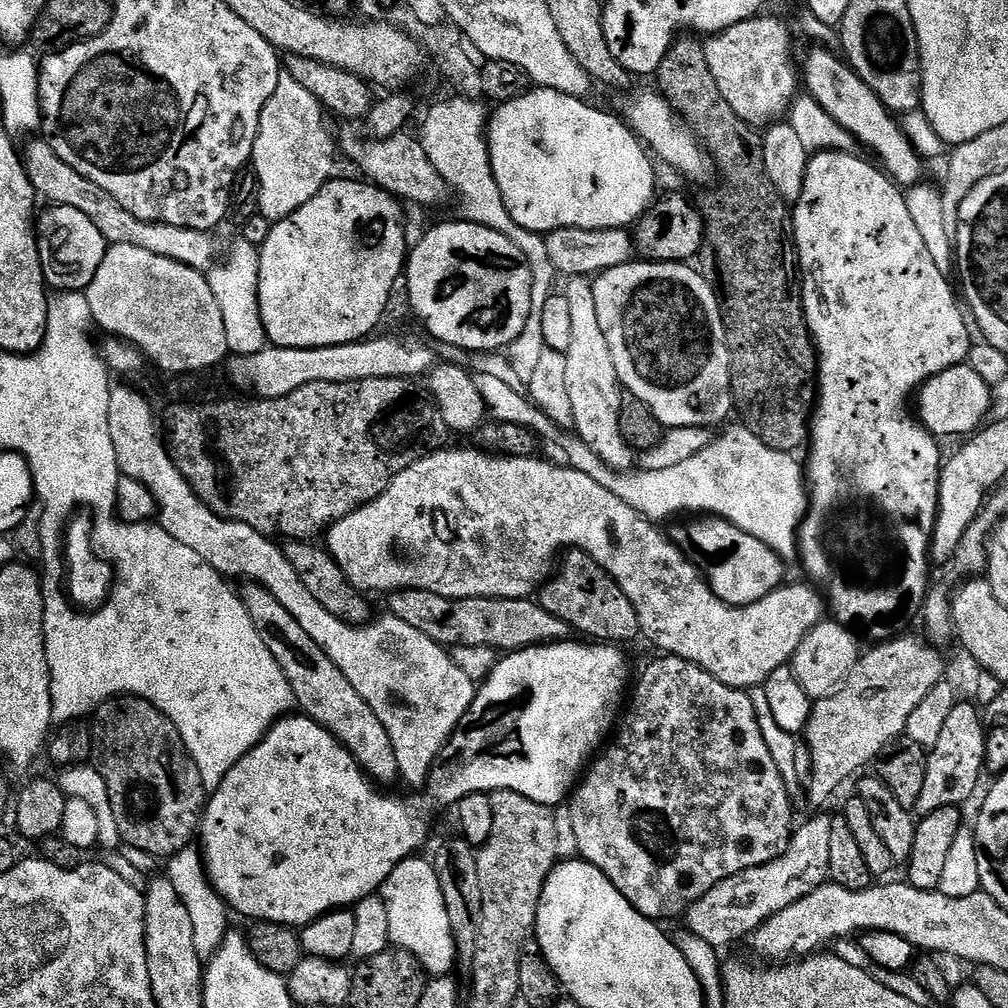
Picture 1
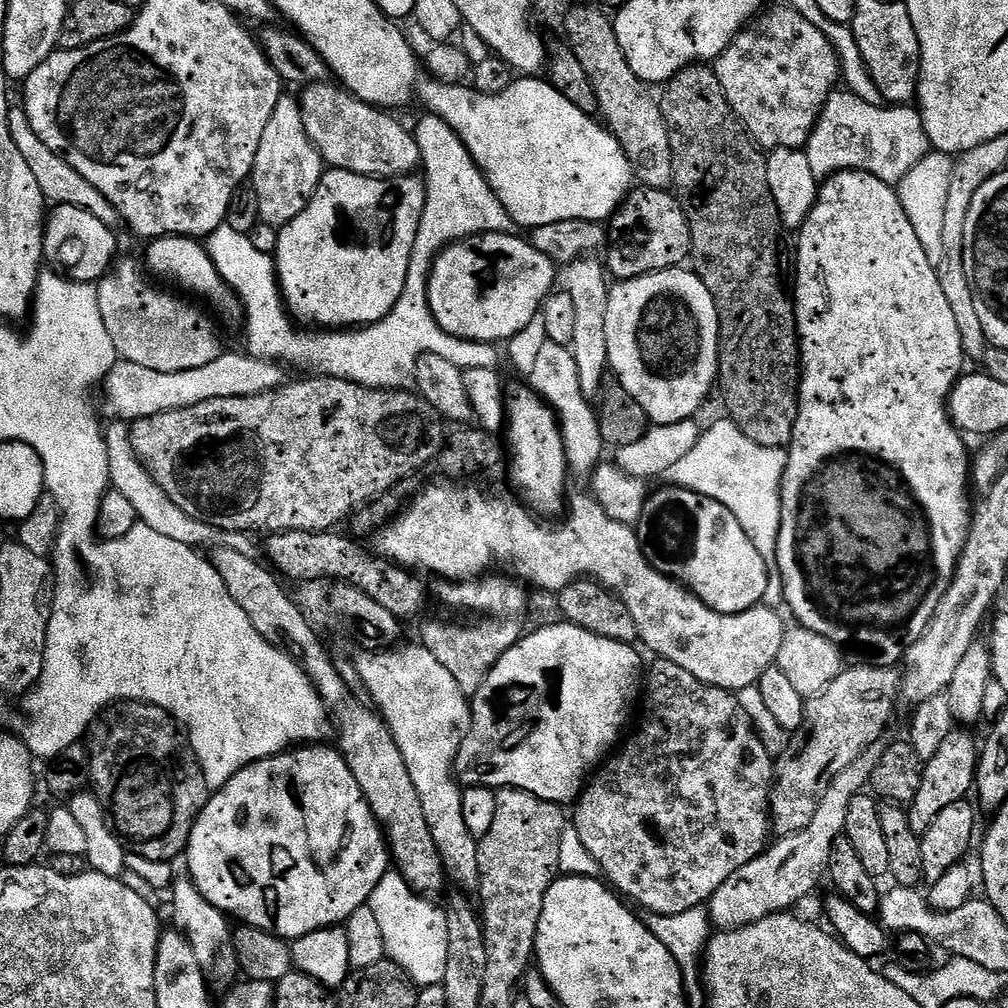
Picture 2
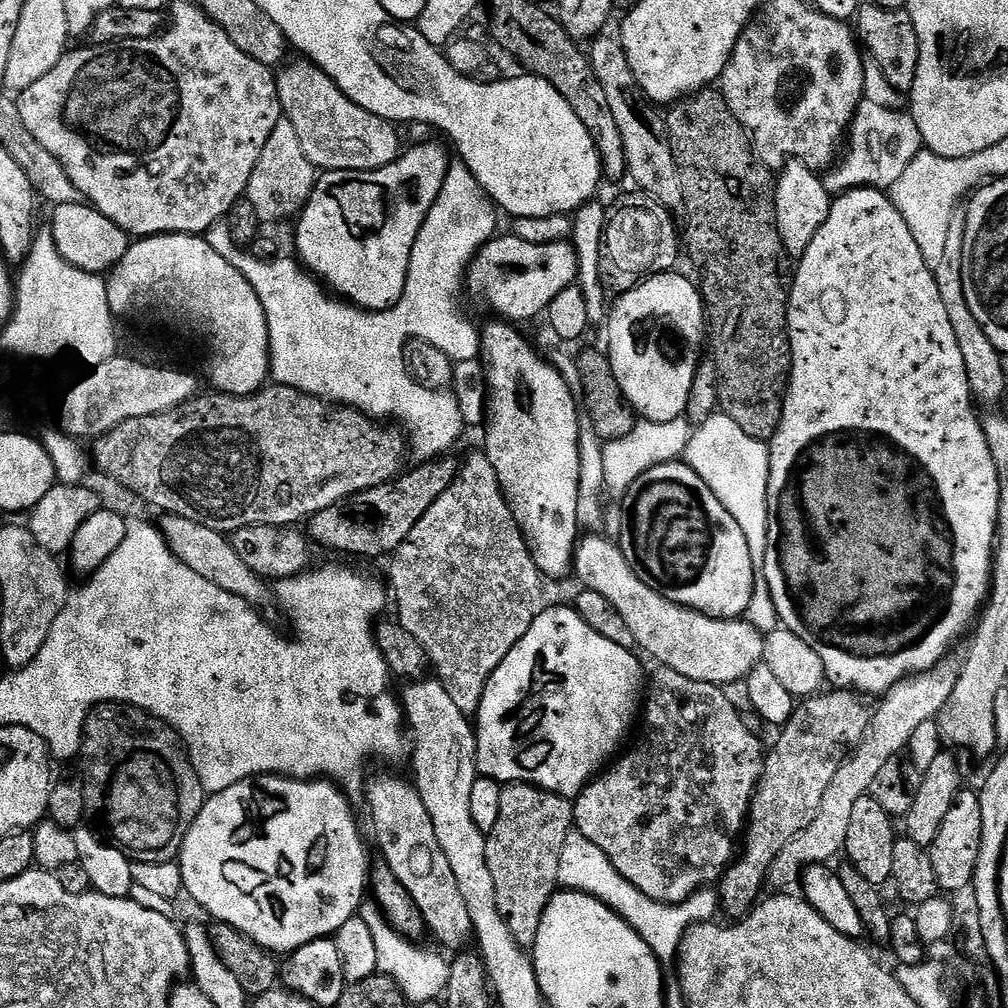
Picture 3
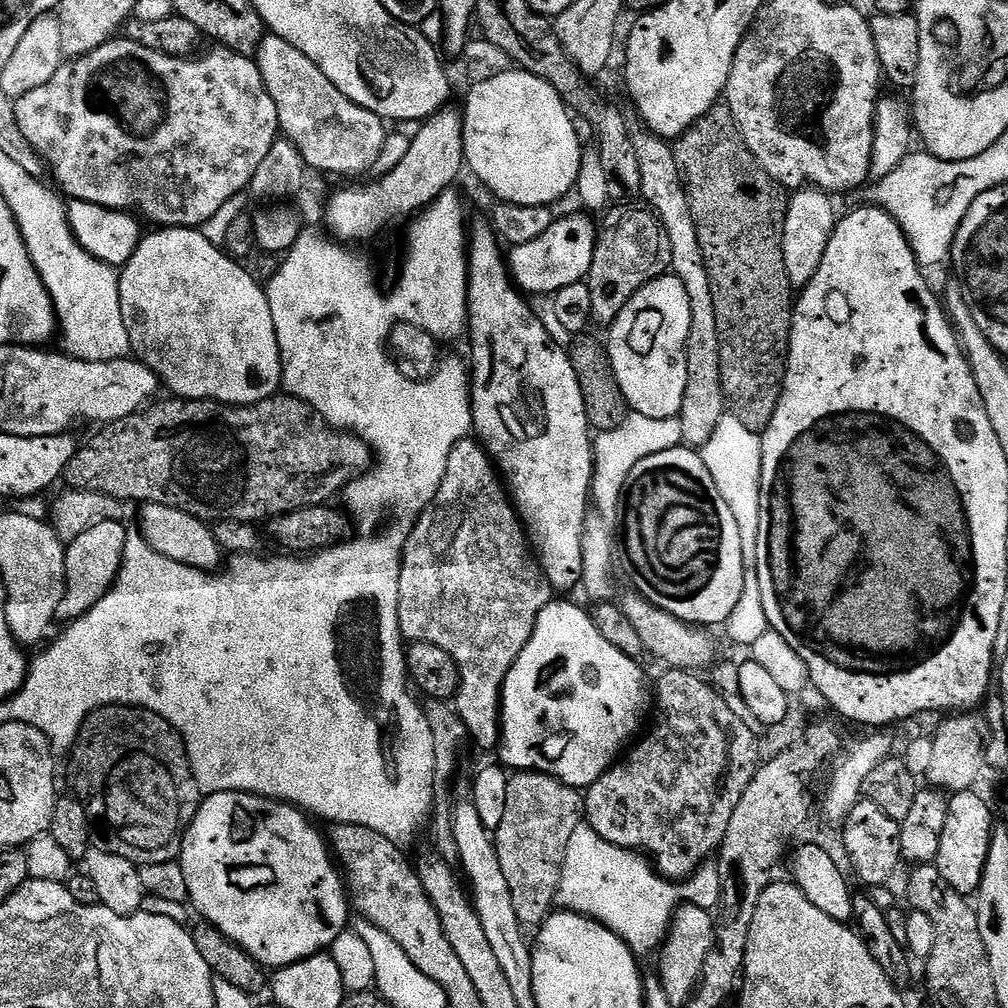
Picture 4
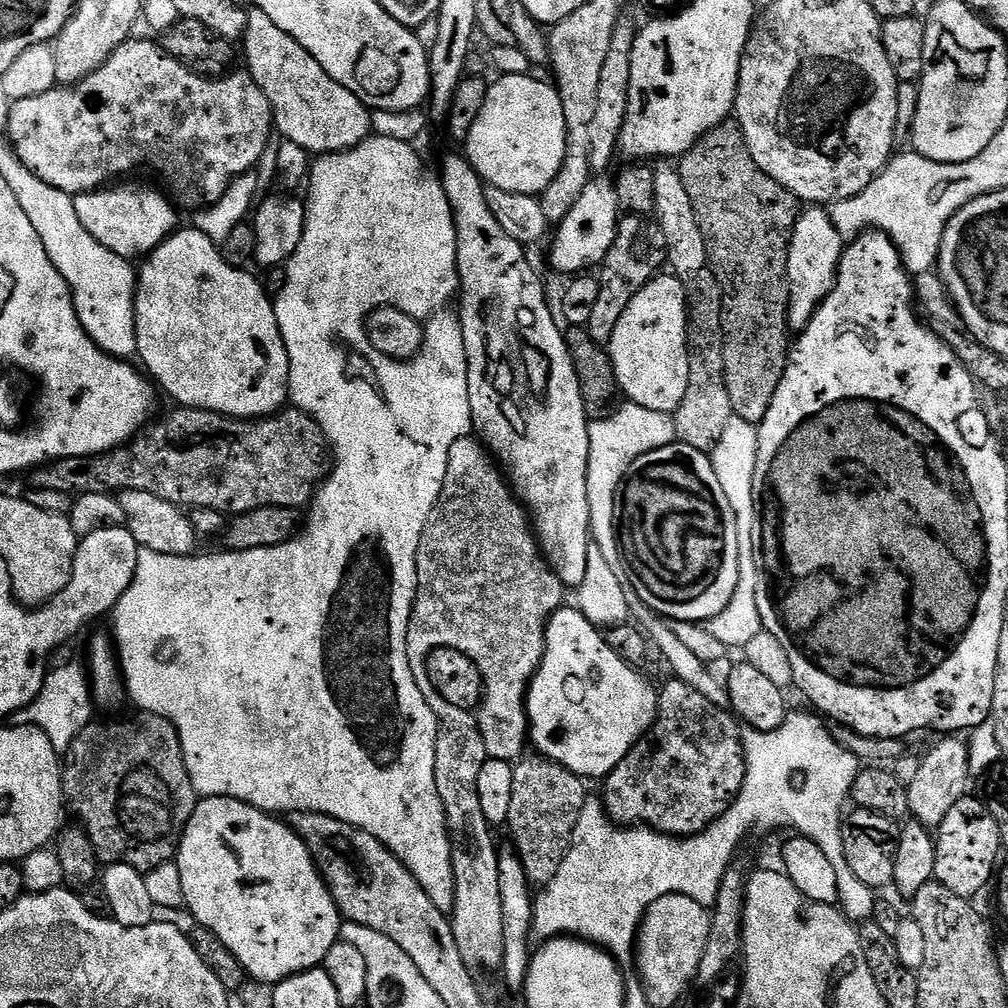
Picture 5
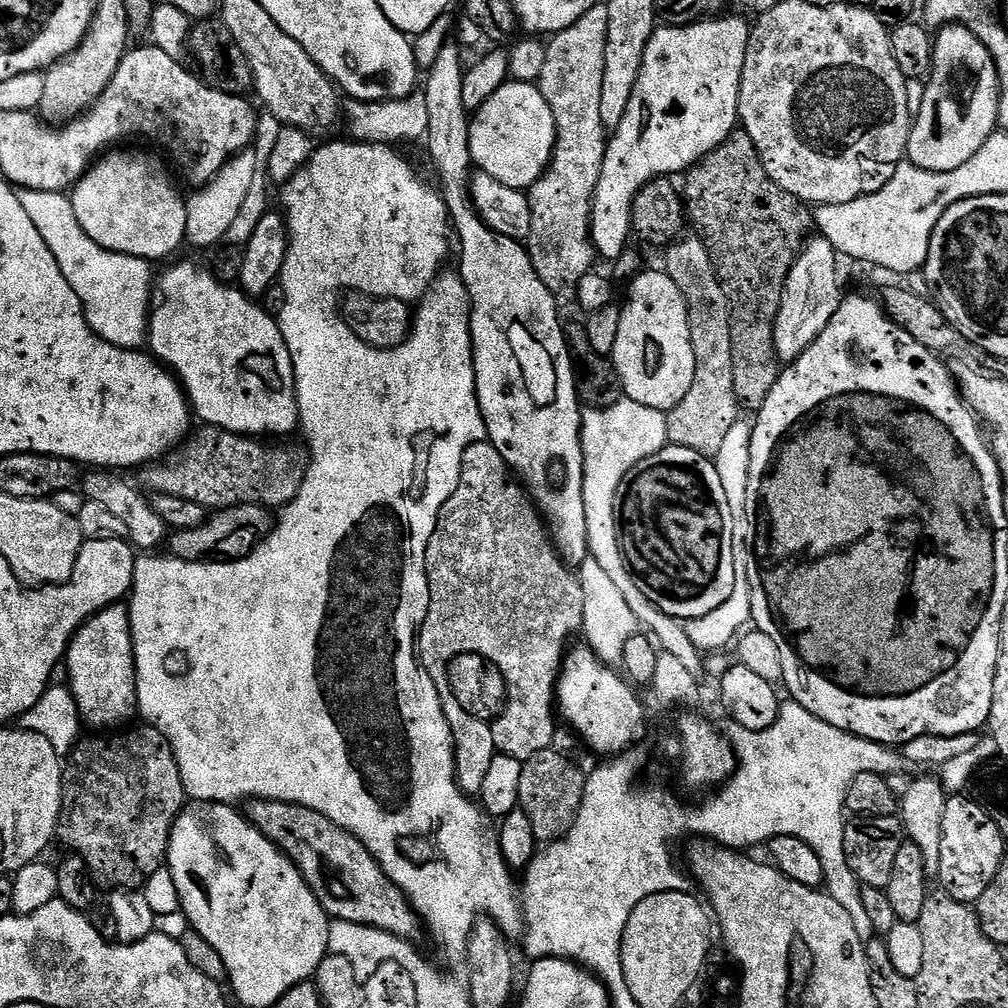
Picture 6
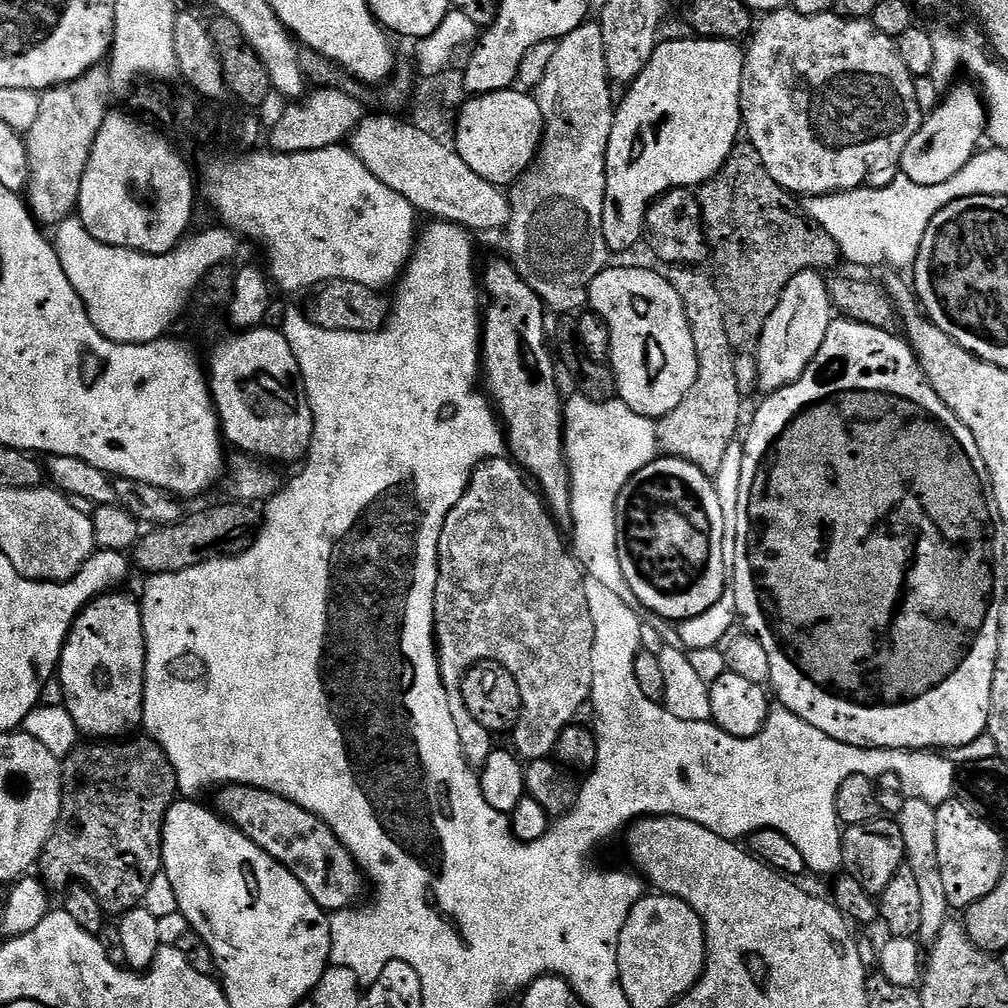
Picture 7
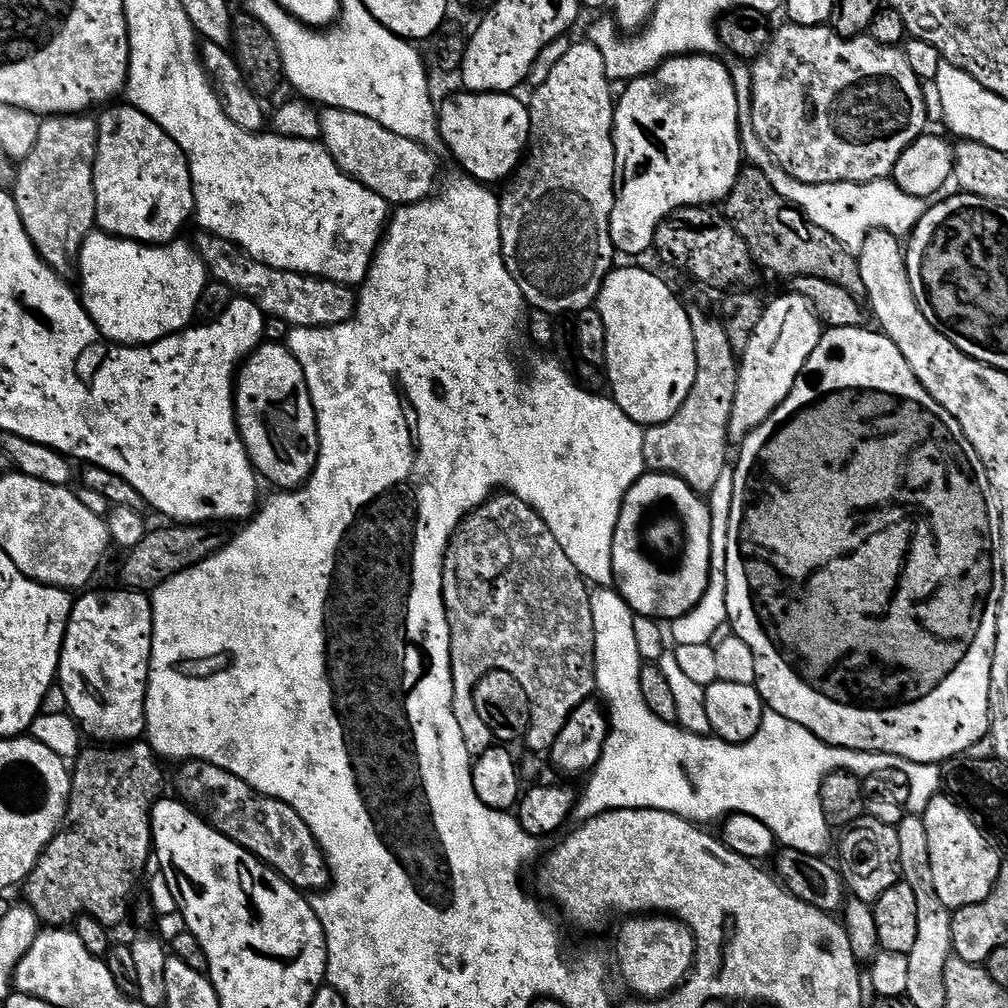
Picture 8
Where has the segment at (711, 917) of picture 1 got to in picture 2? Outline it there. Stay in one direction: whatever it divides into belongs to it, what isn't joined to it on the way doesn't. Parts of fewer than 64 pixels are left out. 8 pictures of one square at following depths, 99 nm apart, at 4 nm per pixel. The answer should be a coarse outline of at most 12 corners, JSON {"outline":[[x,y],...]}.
{"outline":[[883,743],[830,782],[810,826],[730,874],[706,905],[717,929],[795,909],[825,879],[846,810]]}

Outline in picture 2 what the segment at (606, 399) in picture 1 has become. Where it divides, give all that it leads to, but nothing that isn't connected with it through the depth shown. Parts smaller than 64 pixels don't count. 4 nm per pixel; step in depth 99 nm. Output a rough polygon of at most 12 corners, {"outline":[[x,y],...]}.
{"outline":[[595,255],[563,265],[572,357],[584,395],[609,371],[609,281]]}

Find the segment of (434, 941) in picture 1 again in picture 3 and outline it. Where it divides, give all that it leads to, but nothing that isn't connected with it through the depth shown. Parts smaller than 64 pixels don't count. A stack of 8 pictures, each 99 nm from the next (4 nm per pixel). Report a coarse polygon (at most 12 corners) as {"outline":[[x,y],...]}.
{"outline":[[379,907],[359,916],[374,934],[378,969],[409,1005],[439,1001],[449,961],[401,936]]}

